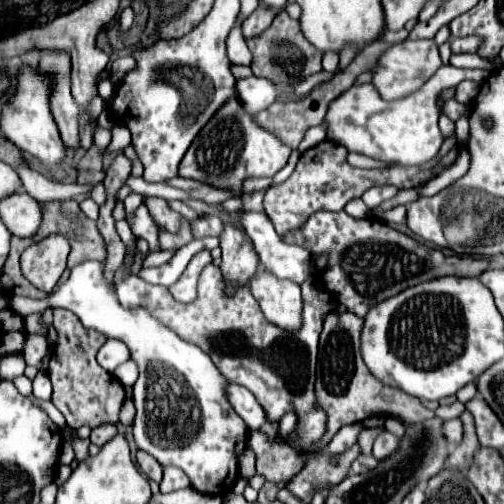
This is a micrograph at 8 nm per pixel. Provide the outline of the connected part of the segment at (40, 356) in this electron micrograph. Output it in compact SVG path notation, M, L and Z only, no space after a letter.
M29 335L27 347L25 347L25 351L23 351L25 363L31 365L31 367L37 367L37 369L41 371L43 359L47 357L47 353L49 353L47 339L45 339L45 337L37 337L37 335Z

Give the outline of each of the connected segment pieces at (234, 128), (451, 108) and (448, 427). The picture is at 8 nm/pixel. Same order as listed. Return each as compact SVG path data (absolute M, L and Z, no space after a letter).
M229 97L193 139L179 165L179 175L213 187L233 189L237 193L247 177L273 177L285 167L289 155L291 147L287 147L277 135L259 127L259 123L255 123L255 119L243 111L237 97Z
M449 99L445 103L445 113L449 115L449 119L457 121L459 117L469 117L471 115L471 107L469 105L463 105L463 103L455 101L455 99Z
M451 419L451 421L445 421L441 429L443 429L445 439L447 439L451 445L457 445L457 443L461 441L461 435L463 435L463 425L461 425L461 419Z

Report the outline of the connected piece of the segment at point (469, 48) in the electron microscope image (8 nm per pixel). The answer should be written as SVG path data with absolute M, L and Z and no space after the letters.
M461 37L461 39L451 39L451 53L475 53L479 45L477 37Z

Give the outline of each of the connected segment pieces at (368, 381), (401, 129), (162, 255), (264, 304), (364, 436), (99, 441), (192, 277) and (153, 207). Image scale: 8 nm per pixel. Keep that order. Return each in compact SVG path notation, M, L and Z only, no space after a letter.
M331 311L323 317L323 331L319 337L319 363L317 363L317 383L315 383L315 395L319 405L327 413L327 435L321 439L319 447L327 445L329 439L343 427L351 423L361 423L367 417L373 415L387 415L387 417L399 417L403 423L423 423L427 419L433 419L435 413L423 405L421 399L411 397L403 393L401 389L387 387L385 383L379 383L371 371L367 371L367 365L363 363L359 341L361 341L361 329L363 319L357 315L351 315L349 311L337 313Z
M443 65L419 91L415 91L415 93L403 97L403 99L395 99L395 101L385 101L371 83L351 87L329 105L329 111L325 115L325 121L329 125L327 137L337 141L339 145L345 145L349 151L363 153L363 155L377 159L377 161L397 163L397 165L403 165L403 167L425 165L427 161L433 161L439 155L439 149L443 145L443 133L437 127L437 105L435 105L435 101L437 101L438 93L449 87L456 87L459 82L464 80L472 80L481 84L489 77L490 73L487 70L459 69L452 65Z
M175 249L173 251L153 251L145 257L143 267L159 267L159 265L167 263L169 259L173 259L173 255L175 255Z
M261 269L251 281L249 281L253 297L259 301L263 315L287 329L293 331L301 325L301 289L297 283L289 279L279 279L273 273Z
M365 429L365 431L361 431L357 443L359 443L363 455L371 455L371 445L373 445L373 441L375 441L375 437L377 437L379 431L381 429Z
M99 425L99 427L95 427L91 431L91 443L101 447L103 443L111 441L115 435L117 435L117 427L115 425Z
M199 251L191 263L187 265L185 273L181 275L181 279L171 287L171 293L177 301L181 303L191 303L195 301L195 295L197 295L197 281L199 281L199 275L203 273L203 267L207 267L207 263L213 263L213 257L211 257L211 251Z
M145 197L143 203L147 205L149 213L153 215L153 219L163 225L167 231L179 231L179 223L181 223L181 215L177 211L173 211L165 199L159 197Z

